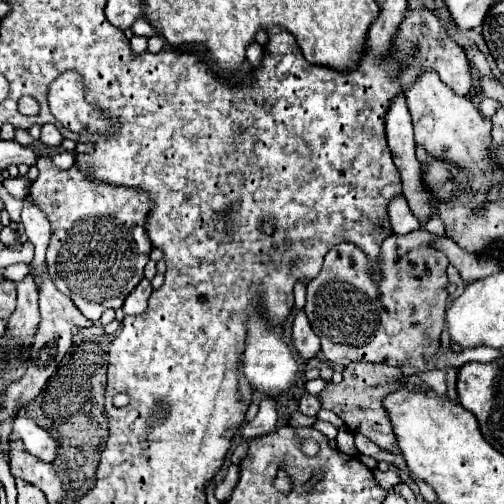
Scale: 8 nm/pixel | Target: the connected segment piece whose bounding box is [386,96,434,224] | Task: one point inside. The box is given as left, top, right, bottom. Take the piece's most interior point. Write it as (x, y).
(398, 124)

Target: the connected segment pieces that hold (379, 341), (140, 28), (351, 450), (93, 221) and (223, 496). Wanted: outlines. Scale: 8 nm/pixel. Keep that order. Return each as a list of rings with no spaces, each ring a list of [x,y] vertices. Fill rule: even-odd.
[[[424,228],[404,236],[388,236],[380,252],[380,282],[368,276],[368,258],[352,242],[328,250],[322,272],[306,286],[306,316],[322,340],[326,360],[338,366],[350,362],[402,366],[408,362],[418,370],[434,370],[434,352],[440,344],[448,298],[448,258],[432,248],[434,238]]]
[[[145,18],[137,20],[133,24],[131,29],[136,35],[146,36],[148,38],[152,36],[158,36],[158,33],[156,32],[155,28],[150,25],[150,23]]]
[[[346,428],[338,430],[338,438],[336,440],[338,440],[338,450],[340,452],[350,454],[350,456],[356,456],[358,454],[358,448],[354,444],[354,434],[350,430],[346,430]]]
[[[42,156],[36,166],[40,174],[32,182],[28,196],[32,196],[32,200],[40,206],[52,228],[50,246],[46,252],[46,266],[50,280],[56,284],[56,288],[60,288],[62,294],[66,294],[74,302],[74,306],[88,320],[96,322],[100,320],[106,308],[112,310],[122,308],[126,296],[144,278],[144,266],[152,250],[152,242],[148,240],[146,234],[146,218],[154,208],[152,196],[146,190],[140,192],[140,188],[114,186],[108,182],[90,180],[76,164],[68,170],[60,170],[48,156]]]
[[[230,466],[228,468],[228,472],[226,472],[226,478],[216,486],[216,490],[214,490],[214,496],[218,498],[218,500],[228,500],[230,496],[232,496],[232,490],[236,488],[236,484],[238,484],[238,474],[240,472],[240,468],[238,466]]]

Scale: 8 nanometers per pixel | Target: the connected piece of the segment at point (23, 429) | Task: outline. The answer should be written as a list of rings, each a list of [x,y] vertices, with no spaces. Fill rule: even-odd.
[[[18,416],[14,420],[14,430],[12,430],[12,440],[20,438],[26,446],[26,450],[40,458],[42,462],[54,462],[56,458],[56,440],[44,430],[40,428],[34,420],[30,418],[24,418],[24,416]]]

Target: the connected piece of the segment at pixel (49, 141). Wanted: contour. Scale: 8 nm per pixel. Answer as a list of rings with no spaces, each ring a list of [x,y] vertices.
[[[44,124],[42,126],[42,134],[40,134],[40,142],[44,142],[46,146],[60,146],[62,134],[56,130],[56,126]]]

